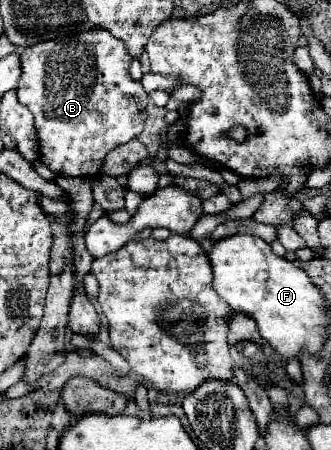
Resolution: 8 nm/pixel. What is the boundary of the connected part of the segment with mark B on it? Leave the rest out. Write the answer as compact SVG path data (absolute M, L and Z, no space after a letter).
M104 29L82 31L72 39L76 41L42 41L26 47L20 55L22 77L18 81L16 95L18 101L22 101L22 105L26 105L34 115L42 165L46 165L56 175L96 179L100 175L104 157L112 149L142 133L146 121L144 109L148 107L150 97L144 87L130 77L128 69L132 57L122 41L110 37L110 33Z

